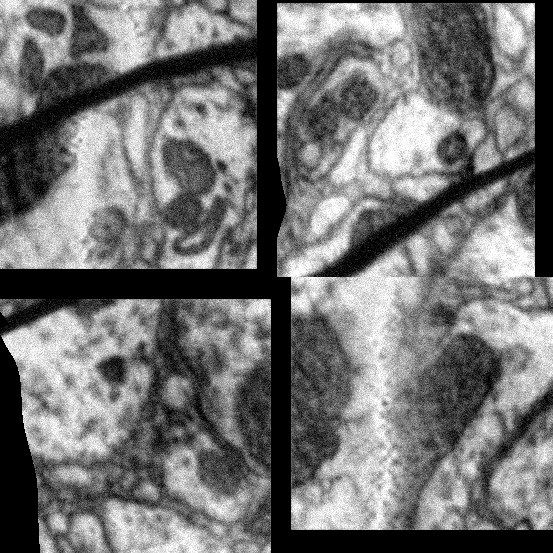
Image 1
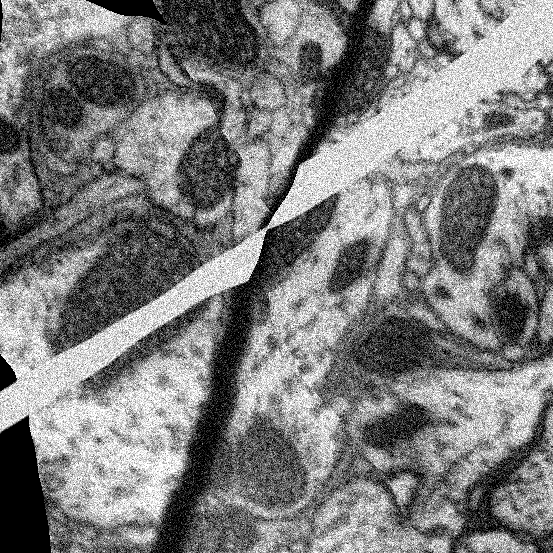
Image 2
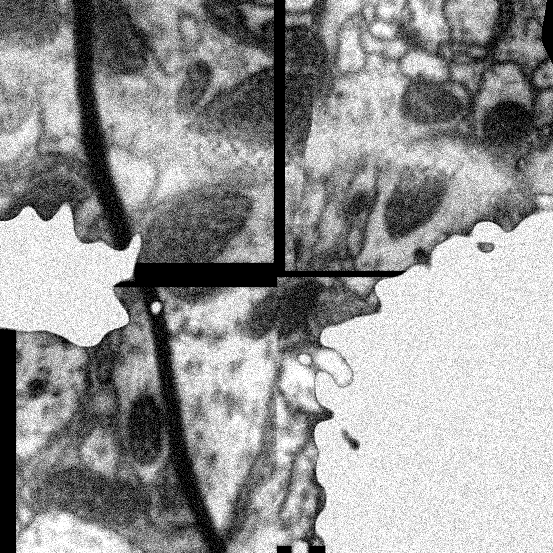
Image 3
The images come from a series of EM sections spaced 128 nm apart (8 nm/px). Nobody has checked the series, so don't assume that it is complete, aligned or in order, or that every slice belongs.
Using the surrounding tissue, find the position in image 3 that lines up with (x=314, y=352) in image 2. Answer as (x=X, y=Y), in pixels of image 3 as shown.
(x=252, y=382)

